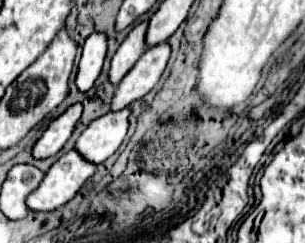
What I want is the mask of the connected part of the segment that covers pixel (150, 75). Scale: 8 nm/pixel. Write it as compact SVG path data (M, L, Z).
M167 41L149 47L141 55L141 59L133 65L133 69L117 85L115 97L111 101L111 109L123 109L133 101L145 97L159 83L167 67L169 55L171 55L171 47Z

